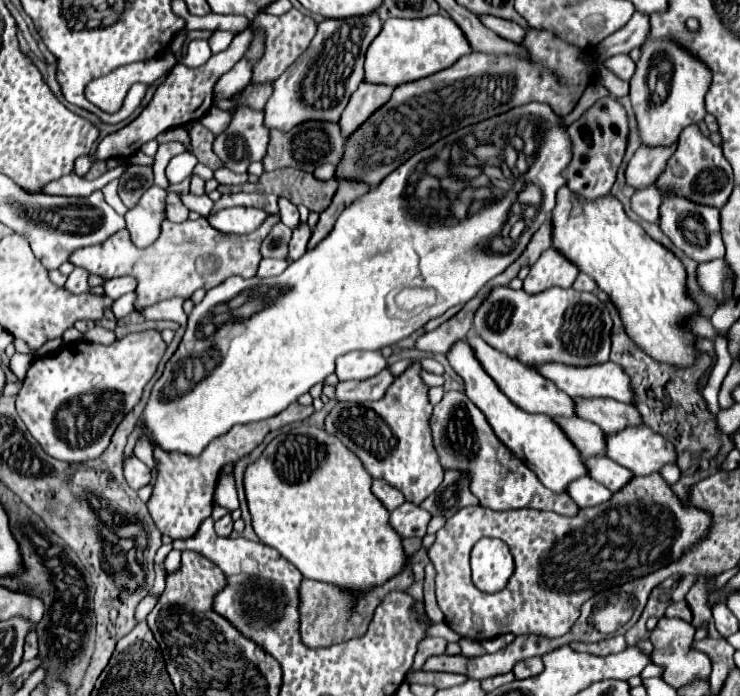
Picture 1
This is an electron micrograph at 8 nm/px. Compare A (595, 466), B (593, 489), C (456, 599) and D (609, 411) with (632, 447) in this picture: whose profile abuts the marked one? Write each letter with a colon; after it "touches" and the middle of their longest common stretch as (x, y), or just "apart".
A: touches (620, 464)
B: apart
C: touches (647, 475)
D: touches (624, 429)

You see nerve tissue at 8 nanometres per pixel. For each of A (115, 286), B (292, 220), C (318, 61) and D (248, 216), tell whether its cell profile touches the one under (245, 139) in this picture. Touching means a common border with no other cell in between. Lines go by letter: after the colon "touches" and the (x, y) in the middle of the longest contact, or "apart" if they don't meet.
A: apart
B: apart
C: touches (263, 121)
D: apart

